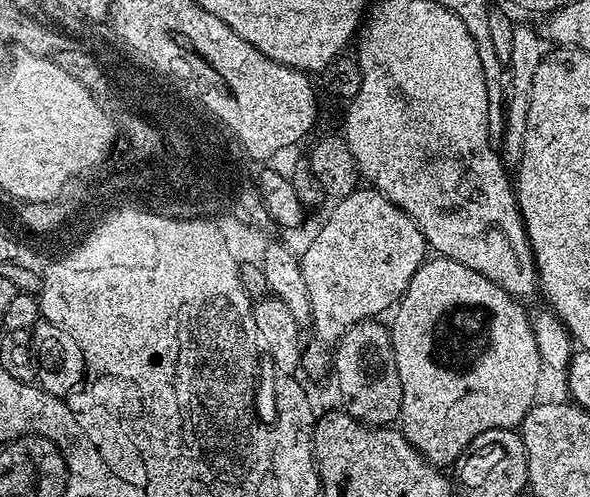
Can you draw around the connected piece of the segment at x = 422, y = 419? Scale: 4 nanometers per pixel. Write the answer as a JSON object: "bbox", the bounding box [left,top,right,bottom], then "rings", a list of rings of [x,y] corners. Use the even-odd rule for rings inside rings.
{"bbox":[389,255,543,466],"rings":[[[435,255],[409,279],[409,287],[394,306],[394,313],[389,328],[403,392],[401,432],[429,464],[454,466],[477,435],[490,429],[522,426],[525,415],[536,404],[537,375],[543,365],[524,302],[510,297],[497,283],[473,271],[473,267]]]}

